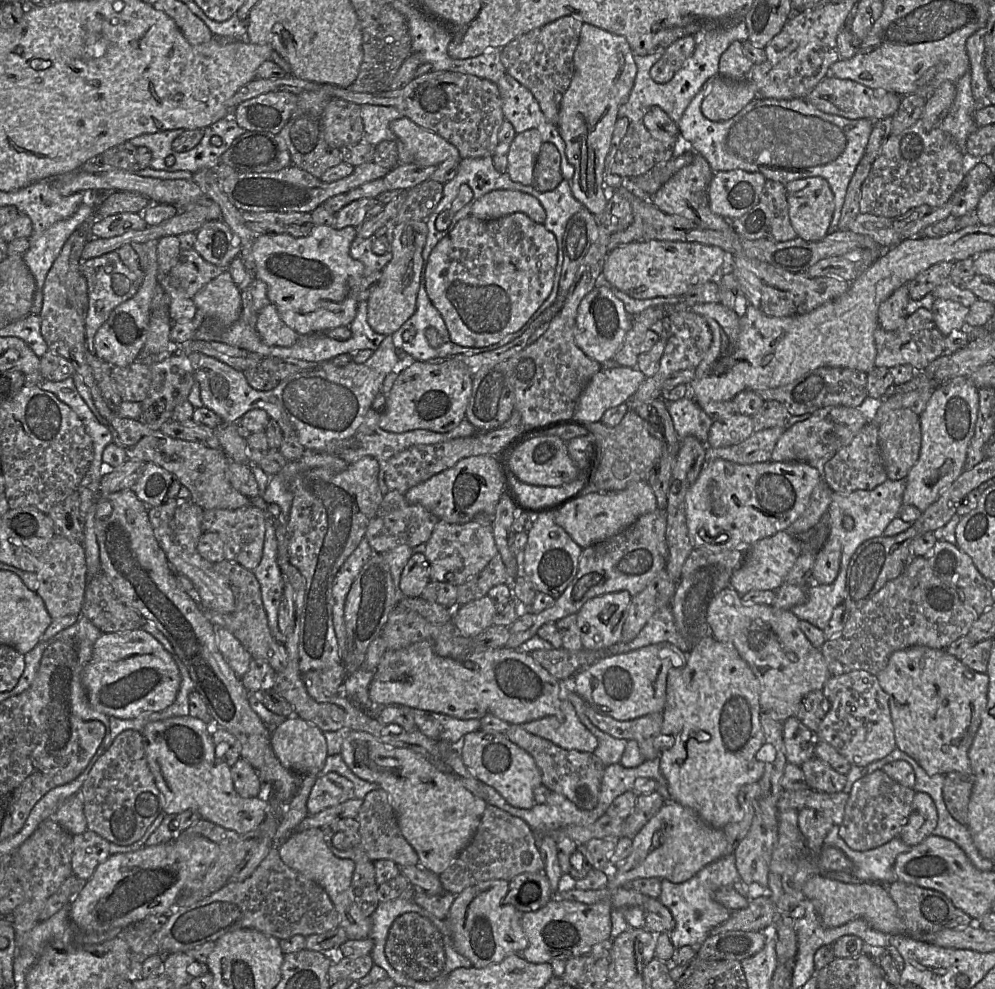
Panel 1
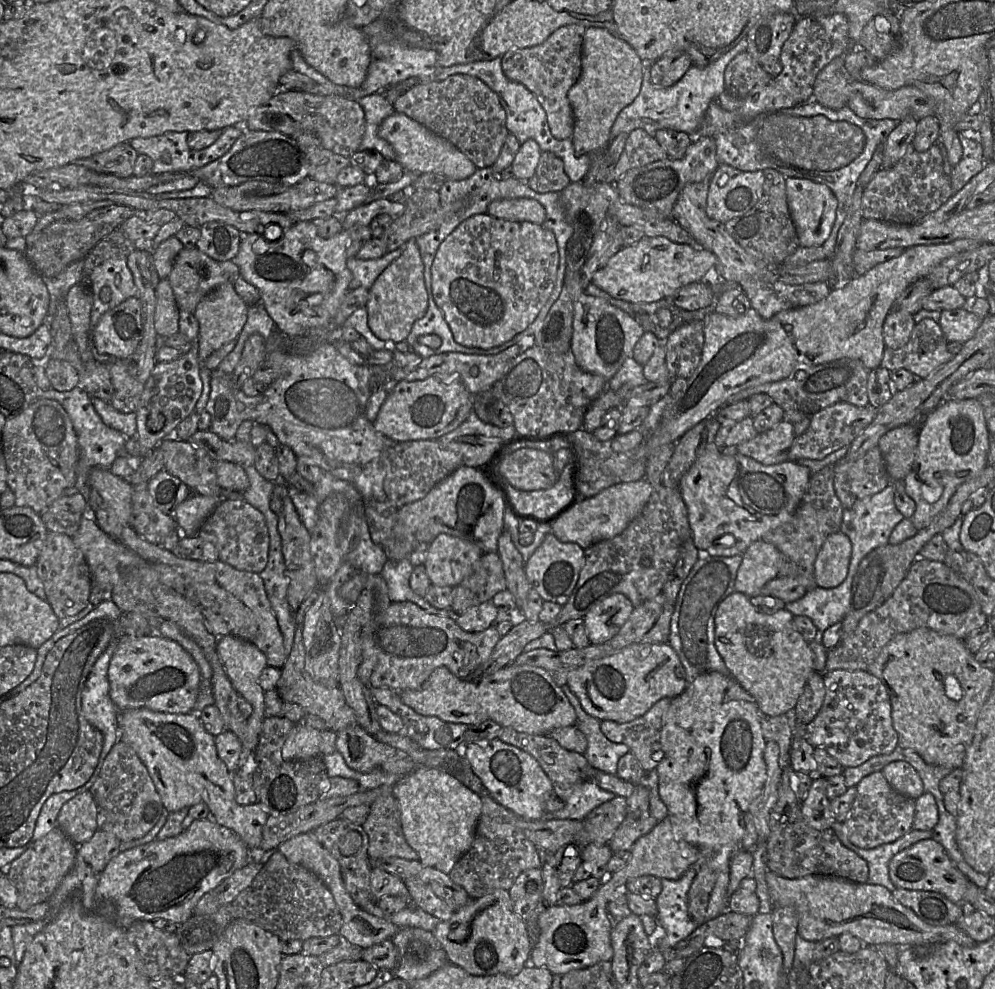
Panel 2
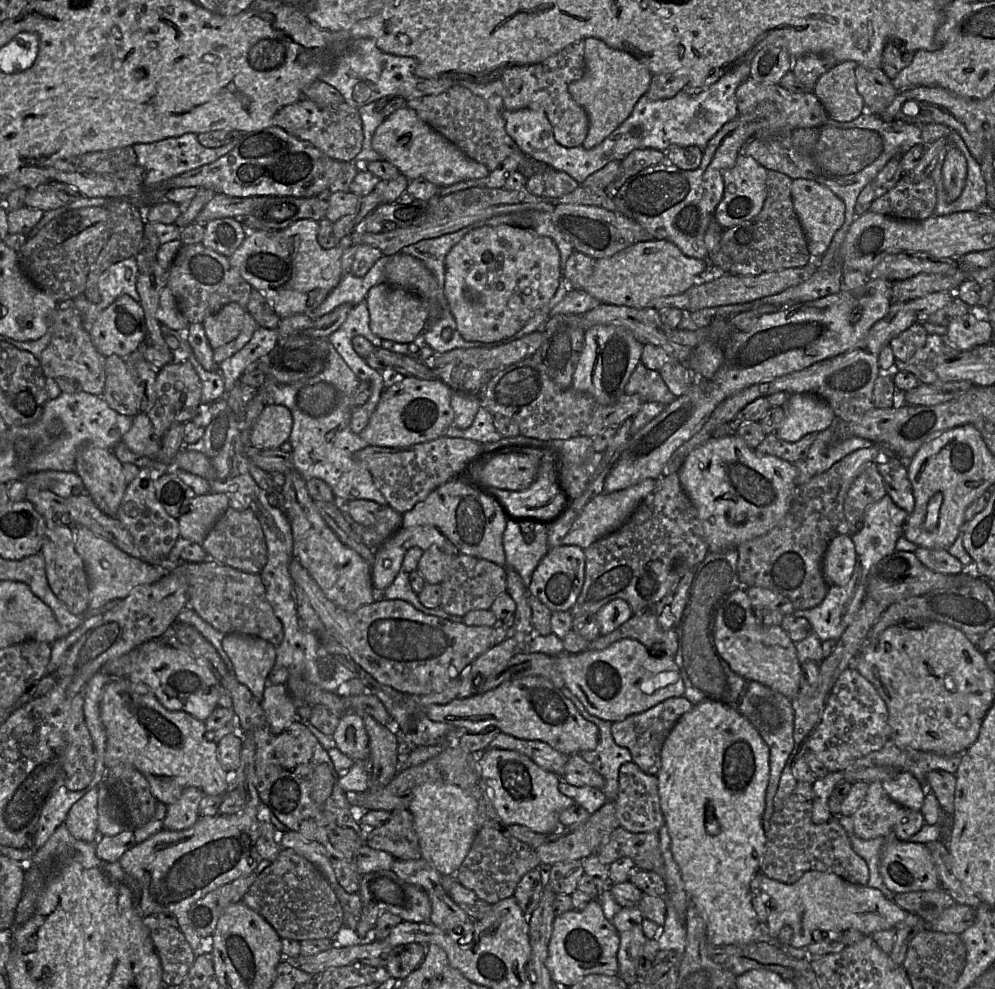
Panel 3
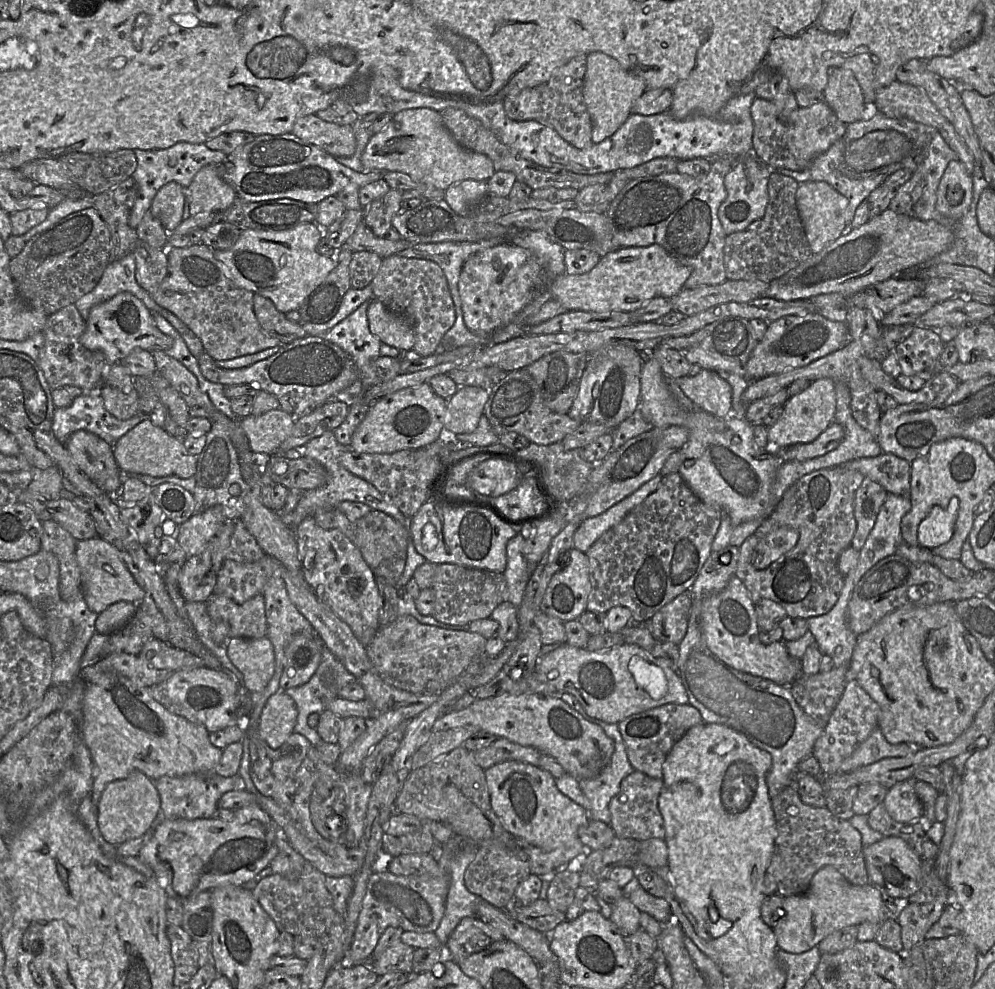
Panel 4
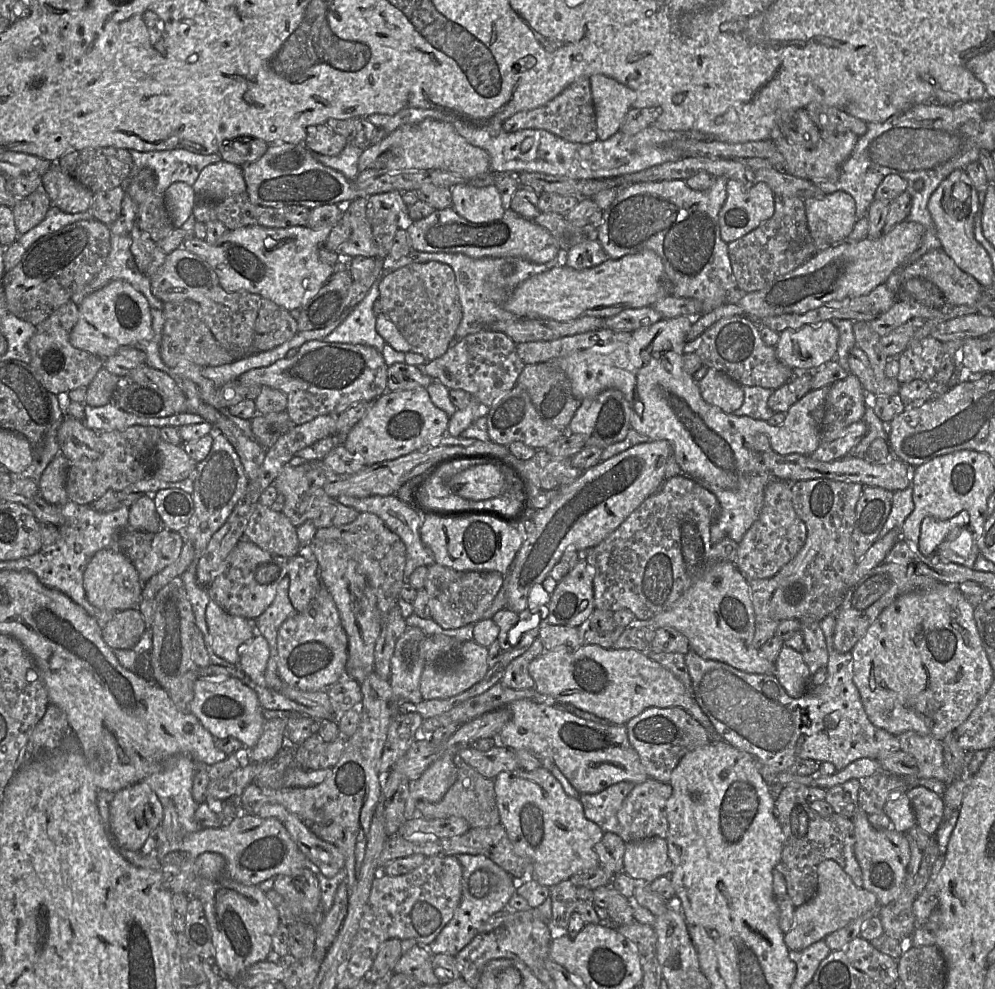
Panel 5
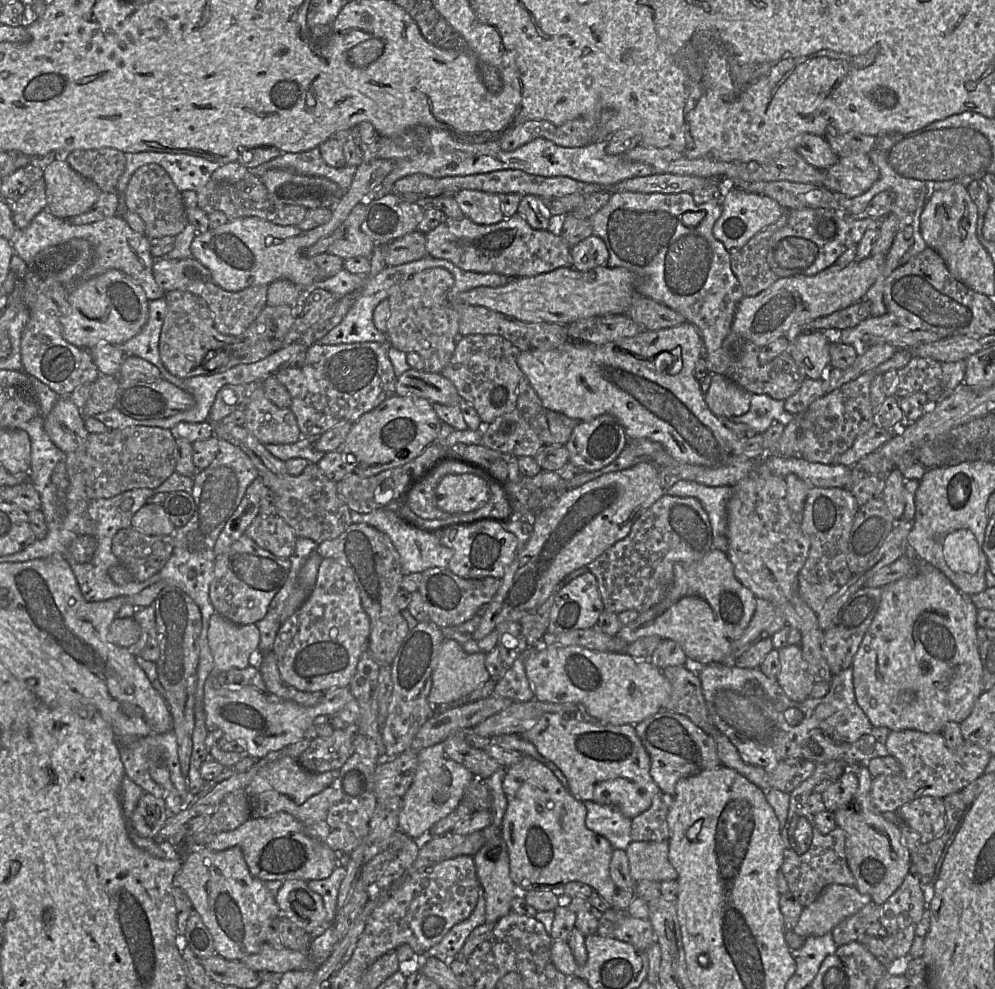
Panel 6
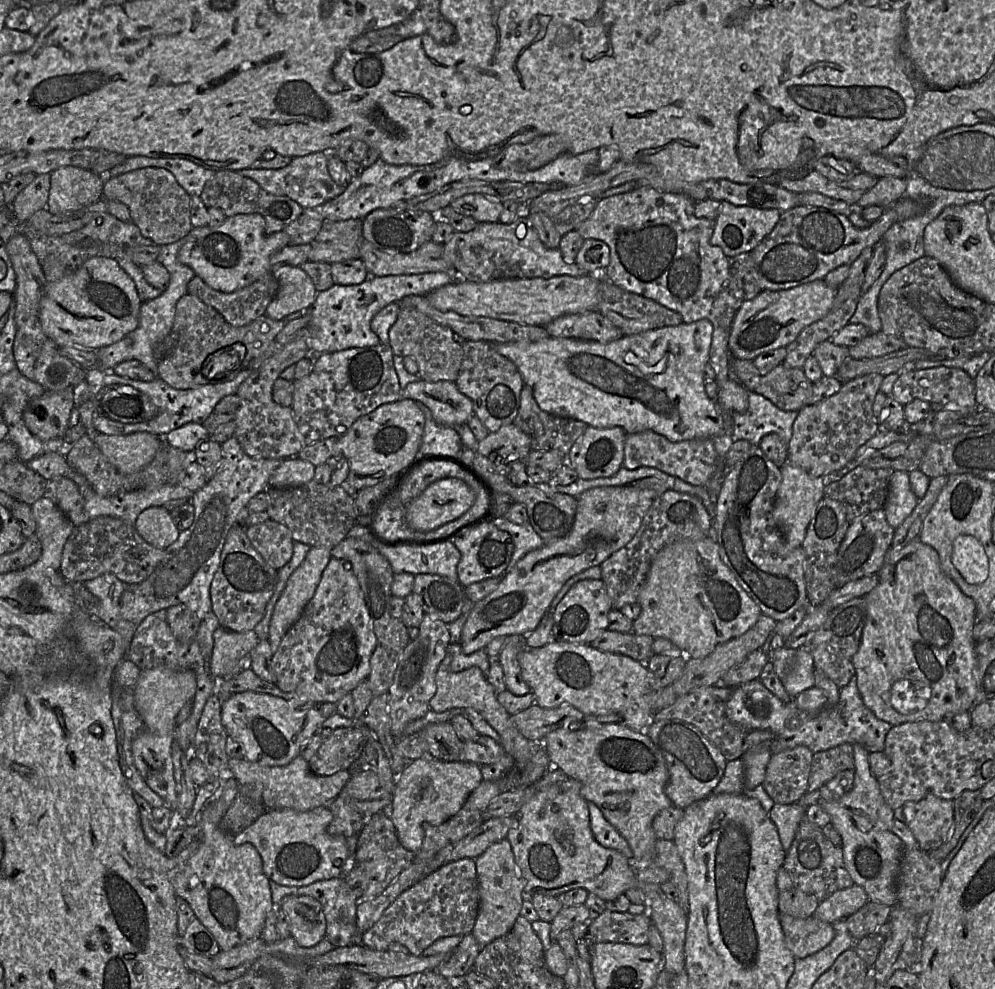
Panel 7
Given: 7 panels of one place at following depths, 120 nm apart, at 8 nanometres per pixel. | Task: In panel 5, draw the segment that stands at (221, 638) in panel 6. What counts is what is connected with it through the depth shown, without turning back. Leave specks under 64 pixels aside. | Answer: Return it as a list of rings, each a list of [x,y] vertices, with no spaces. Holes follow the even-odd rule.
[[[210,600],[206,608],[206,623],[214,653],[238,666],[239,646],[257,633],[253,621],[231,615]]]

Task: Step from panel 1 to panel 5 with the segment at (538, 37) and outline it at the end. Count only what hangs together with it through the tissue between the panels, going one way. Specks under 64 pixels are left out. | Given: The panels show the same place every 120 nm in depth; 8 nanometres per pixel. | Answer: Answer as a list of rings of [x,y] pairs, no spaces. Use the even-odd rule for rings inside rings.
[[[579,78],[543,106],[515,113],[503,122],[502,127],[506,132],[516,132],[523,129],[543,129],[569,142],[594,142],[598,137],[589,78]]]

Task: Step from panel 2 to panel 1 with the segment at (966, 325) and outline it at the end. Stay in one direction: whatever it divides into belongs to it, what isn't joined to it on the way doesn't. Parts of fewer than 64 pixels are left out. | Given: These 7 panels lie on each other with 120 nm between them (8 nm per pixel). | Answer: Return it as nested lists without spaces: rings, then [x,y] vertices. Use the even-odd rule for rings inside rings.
[[[935,299],[931,312],[938,330],[946,337],[953,331],[965,329],[969,308],[951,300]]]

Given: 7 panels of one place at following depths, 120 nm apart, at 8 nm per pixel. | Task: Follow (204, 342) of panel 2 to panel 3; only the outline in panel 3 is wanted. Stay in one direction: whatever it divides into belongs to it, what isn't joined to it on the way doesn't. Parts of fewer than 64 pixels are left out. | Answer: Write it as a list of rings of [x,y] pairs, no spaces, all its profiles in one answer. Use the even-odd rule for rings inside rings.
[[[231,302],[201,323],[212,349],[223,346],[237,338],[243,327],[246,309]]]

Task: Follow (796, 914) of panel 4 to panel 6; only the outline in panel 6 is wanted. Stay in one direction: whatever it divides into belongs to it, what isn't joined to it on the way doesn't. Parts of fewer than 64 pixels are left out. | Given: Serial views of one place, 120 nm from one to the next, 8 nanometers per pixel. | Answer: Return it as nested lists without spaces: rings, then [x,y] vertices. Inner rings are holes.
[[[830,884],[823,889],[819,897],[810,906],[803,909],[793,932],[805,938],[823,936],[832,932],[839,923],[856,914],[870,902],[872,902],[870,895],[860,893],[856,887]]]

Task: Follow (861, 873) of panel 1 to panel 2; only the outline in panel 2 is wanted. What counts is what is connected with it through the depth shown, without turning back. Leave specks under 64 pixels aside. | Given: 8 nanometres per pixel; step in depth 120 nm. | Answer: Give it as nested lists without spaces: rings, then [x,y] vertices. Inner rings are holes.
[[[842,822],[832,824],[831,828],[842,842],[842,844],[863,858],[869,868],[868,884],[882,885],[890,892],[897,887],[894,886],[889,876],[889,863],[891,859],[900,851],[912,846],[913,844],[932,839],[933,830],[911,830],[894,842],[882,844],[876,848],[863,849],[853,845],[846,835],[845,826]]]

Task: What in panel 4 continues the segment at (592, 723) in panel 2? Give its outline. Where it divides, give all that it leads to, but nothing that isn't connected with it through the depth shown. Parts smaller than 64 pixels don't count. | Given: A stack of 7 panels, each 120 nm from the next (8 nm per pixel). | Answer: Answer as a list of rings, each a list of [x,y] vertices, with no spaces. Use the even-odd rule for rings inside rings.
[[[560,692],[560,693],[554,693],[552,697],[562,699],[571,708],[573,708],[578,713],[580,713],[587,721],[602,727],[605,733],[615,742],[615,750],[612,754],[609,763],[603,768],[603,770],[593,778],[584,778],[578,780],[582,792],[590,801],[590,810],[589,810],[590,818],[610,824],[611,812],[610,812],[609,804],[611,800],[619,793],[623,779],[635,771],[635,768],[632,766],[632,764],[629,761],[626,746],[624,744],[621,733],[619,731],[618,724],[606,723],[602,720],[596,719],[588,715],[585,709],[579,703],[579,701],[571,694]]]

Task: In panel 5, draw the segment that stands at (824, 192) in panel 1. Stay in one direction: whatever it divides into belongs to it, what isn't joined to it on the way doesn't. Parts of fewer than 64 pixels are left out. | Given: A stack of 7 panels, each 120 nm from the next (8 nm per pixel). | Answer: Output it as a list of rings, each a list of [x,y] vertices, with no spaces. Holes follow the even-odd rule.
[[[836,191],[804,201],[810,235],[817,250],[844,241],[855,223],[855,202],[846,192]]]

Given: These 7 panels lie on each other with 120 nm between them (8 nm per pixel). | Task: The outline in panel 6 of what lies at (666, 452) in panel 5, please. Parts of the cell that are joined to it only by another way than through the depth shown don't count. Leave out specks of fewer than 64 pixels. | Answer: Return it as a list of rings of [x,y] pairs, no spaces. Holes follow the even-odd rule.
[[[640,462],[625,470],[605,473],[579,487],[560,492],[553,506],[534,516],[534,529],[529,541],[506,569],[492,600],[481,610],[481,620],[472,633],[472,638],[478,642],[494,631],[498,624],[505,621],[520,622],[522,618],[535,613],[566,576],[588,566],[616,542],[627,537],[639,516],[664,494],[660,485],[659,468],[651,462]]]

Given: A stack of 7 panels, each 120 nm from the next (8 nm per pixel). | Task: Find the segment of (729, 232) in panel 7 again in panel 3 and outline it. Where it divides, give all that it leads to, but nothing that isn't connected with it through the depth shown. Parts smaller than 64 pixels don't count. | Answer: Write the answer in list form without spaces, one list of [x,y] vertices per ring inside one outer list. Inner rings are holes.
[[[740,153],[735,165],[723,173],[724,195],[714,213],[714,218],[723,229],[750,220],[759,214],[767,197],[767,171],[752,157]]]

